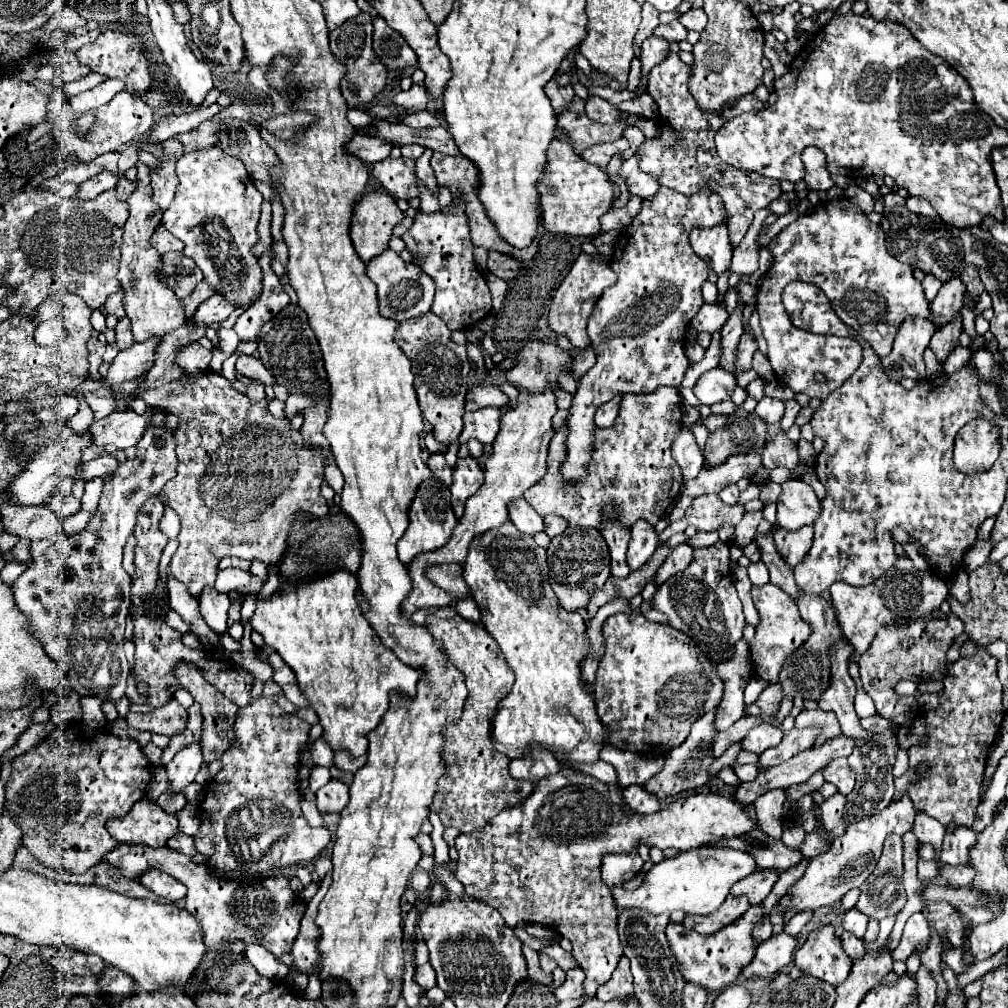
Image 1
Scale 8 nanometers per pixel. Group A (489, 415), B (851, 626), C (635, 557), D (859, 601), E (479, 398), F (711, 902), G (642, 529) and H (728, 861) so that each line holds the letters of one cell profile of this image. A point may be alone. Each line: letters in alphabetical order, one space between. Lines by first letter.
A
B D
C G
E
F H

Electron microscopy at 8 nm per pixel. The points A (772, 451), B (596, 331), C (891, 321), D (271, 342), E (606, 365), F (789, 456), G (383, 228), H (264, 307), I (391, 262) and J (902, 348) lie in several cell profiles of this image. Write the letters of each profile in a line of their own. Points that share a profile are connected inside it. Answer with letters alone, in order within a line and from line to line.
A F
B E
C
D
G
H
I
J

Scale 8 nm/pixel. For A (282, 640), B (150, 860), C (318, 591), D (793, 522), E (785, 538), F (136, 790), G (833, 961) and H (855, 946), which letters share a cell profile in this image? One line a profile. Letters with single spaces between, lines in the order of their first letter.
A C
B
D
E
F
G
H

